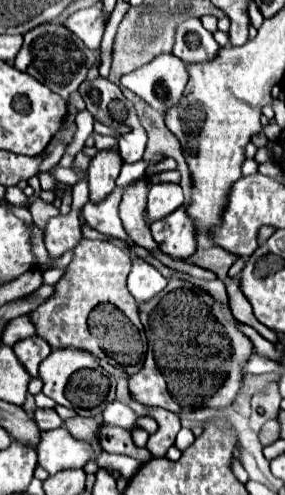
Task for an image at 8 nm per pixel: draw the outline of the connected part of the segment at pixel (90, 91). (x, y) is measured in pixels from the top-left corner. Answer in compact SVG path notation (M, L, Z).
M94 79L94 81L84 81L80 85L80 95L82 99L86 101L86 109L94 115L96 121L108 125L108 127L118 127L118 121L112 119L110 111L108 111L108 105L114 101L114 99L124 99L122 91L118 85L114 85L112 81L108 79Z

